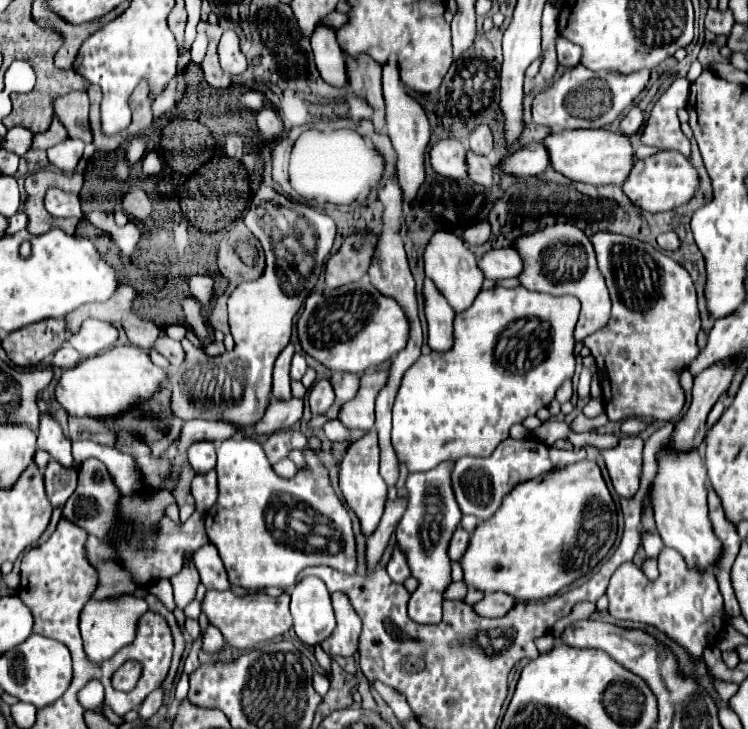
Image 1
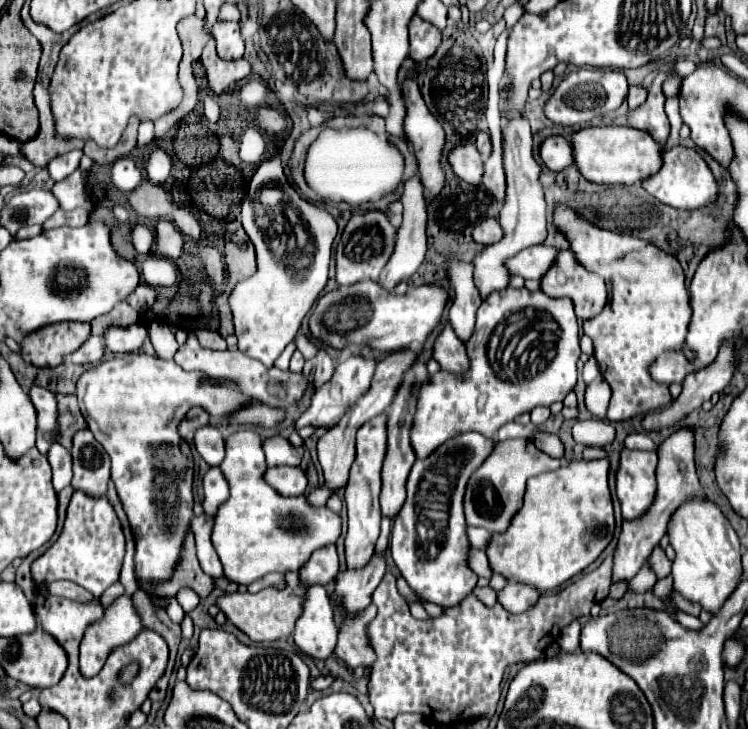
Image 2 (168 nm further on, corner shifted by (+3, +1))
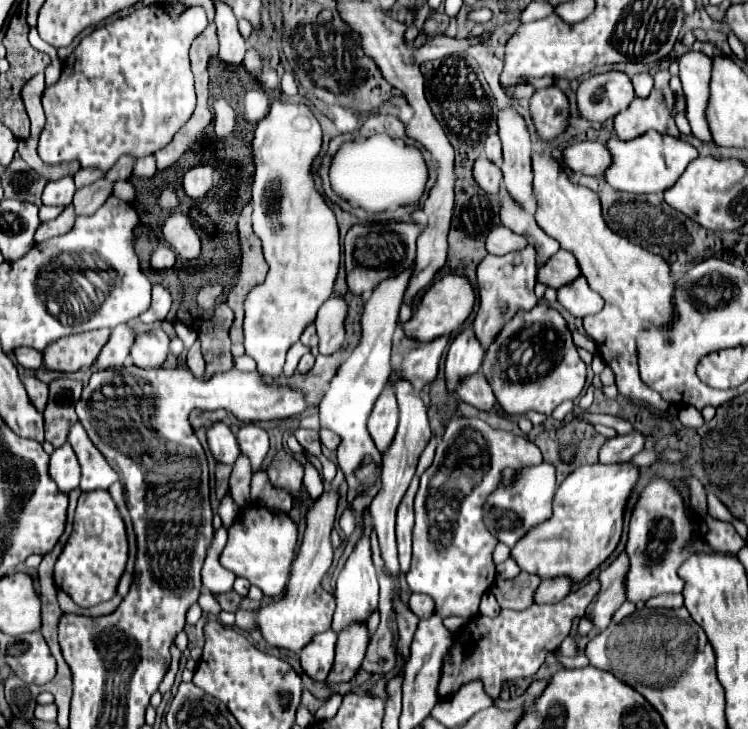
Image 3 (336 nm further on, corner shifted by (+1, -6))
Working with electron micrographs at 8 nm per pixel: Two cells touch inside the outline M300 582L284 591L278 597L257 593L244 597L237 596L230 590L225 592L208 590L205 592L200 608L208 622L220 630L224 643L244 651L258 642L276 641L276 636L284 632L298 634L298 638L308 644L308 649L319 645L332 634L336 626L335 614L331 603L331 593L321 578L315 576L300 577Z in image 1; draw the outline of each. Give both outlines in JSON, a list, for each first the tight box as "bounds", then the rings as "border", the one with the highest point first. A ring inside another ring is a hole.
[{"bounds":[288,575,336,649],"border":[[[310,575],[300,577],[299,581],[288,590],[289,595],[291,595],[289,607],[293,619],[292,634],[296,632],[298,638],[304,644],[308,644],[306,648],[311,649],[315,645],[321,644],[332,634],[336,626],[335,614],[331,603],[331,593],[321,578]]]},{"bounds":[200,590,293,651],"border":[[[208,590],[205,594],[200,608],[208,622],[220,630],[224,643],[227,645],[244,651],[244,648],[252,648],[258,642],[276,641],[276,636],[282,636],[284,632],[289,632],[289,634],[292,632],[293,619],[289,607],[291,595],[288,591],[284,591],[276,598],[266,593],[241,598],[230,590],[225,592]]]}]

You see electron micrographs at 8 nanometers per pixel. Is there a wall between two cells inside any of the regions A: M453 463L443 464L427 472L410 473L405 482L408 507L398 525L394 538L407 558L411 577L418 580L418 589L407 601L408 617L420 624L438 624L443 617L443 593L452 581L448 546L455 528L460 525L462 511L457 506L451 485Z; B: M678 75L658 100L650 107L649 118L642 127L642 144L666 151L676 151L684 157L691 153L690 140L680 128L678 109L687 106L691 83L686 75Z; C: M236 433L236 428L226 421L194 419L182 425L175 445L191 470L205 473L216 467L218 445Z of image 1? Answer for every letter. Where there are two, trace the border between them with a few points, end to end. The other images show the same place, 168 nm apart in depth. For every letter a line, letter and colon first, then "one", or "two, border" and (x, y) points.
A: one
B: one
C: two, border (217, 446), (212, 441), (196, 441), (186, 450), (185, 457)

